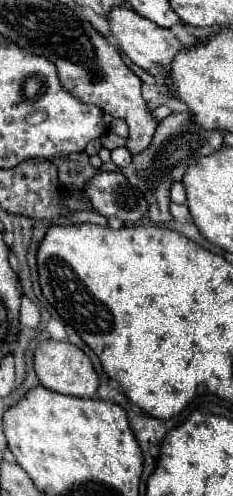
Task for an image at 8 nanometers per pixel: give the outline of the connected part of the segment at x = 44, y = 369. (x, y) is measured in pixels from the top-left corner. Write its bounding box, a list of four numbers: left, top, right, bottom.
[33,340,99,398]

